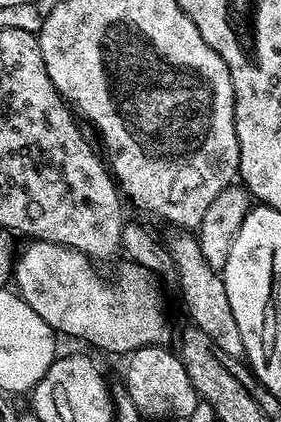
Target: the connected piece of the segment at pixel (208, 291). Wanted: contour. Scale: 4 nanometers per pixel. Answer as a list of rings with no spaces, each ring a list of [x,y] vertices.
[[[179,231],[169,248],[173,257],[173,263],[179,272],[179,289],[183,291],[183,301],[191,312],[190,324],[196,325],[225,355],[233,355],[237,358],[244,356],[243,344],[241,343],[241,331],[237,328],[237,319],[233,319],[233,307],[229,307],[229,295],[225,295],[225,283],[222,272],[209,267],[205,255],[201,255],[198,236],[187,231]]]

